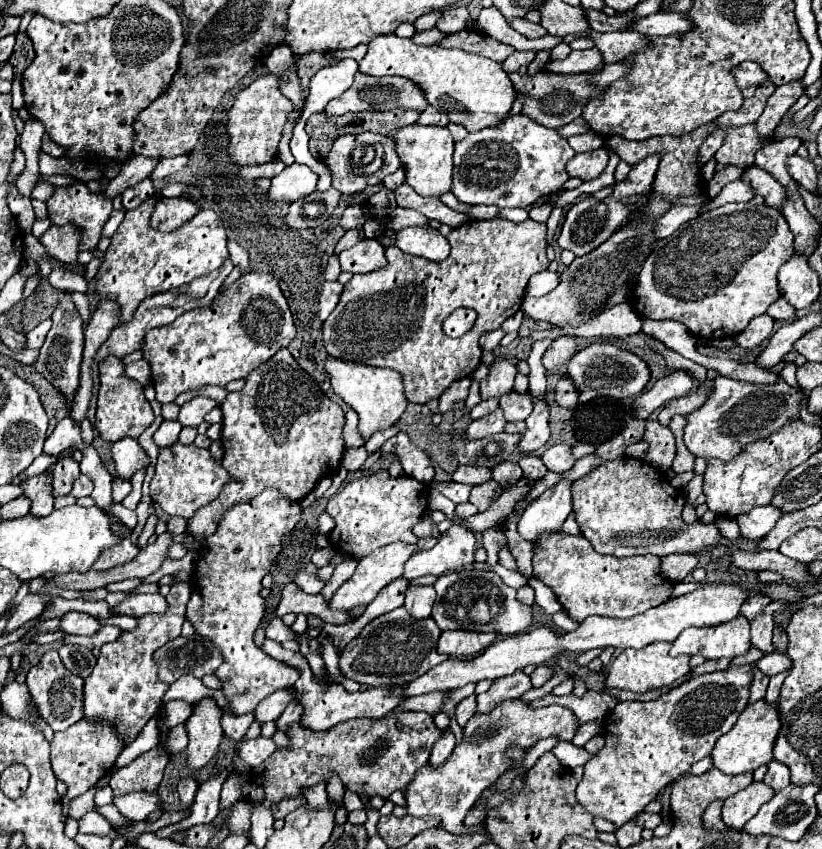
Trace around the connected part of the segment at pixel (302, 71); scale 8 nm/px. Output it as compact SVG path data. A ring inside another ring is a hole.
M306 53L302 57L298 57L298 77L302 81L302 89L304 89L304 95L308 95L308 81L312 79L312 75L320 69L320 67L326 67L334 61L326 61L324 53Z

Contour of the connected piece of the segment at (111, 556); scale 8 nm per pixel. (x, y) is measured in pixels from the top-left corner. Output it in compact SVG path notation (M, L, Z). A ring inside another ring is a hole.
M130 533L126 535L126 539L122 539L122 543L118 543L118 547L112 547L110 551L102 551L98 563L94 563L96 571L104 571L116 565L124 565L128 561L132 561L138 555L138 547L130 541Z

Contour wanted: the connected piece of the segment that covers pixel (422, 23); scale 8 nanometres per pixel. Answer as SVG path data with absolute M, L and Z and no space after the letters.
M432 11L432 13L428 13L428 15L418 17L418 19L416 19L416 31L424 31L424 29L434 27L436 21L438 21L438 17L440 17L440 11Z

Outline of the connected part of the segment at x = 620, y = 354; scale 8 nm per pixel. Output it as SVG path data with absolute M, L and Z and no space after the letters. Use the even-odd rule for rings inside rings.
M590 343L588 347L580 349L566 367L568 377L574 377L574 387L578 387L578 403L584 405L596 397L612 397L618 401L636 397L646 383L650 381L648 363L632 351L620 349L612 343ZM574 371L574 373L572 373Z

